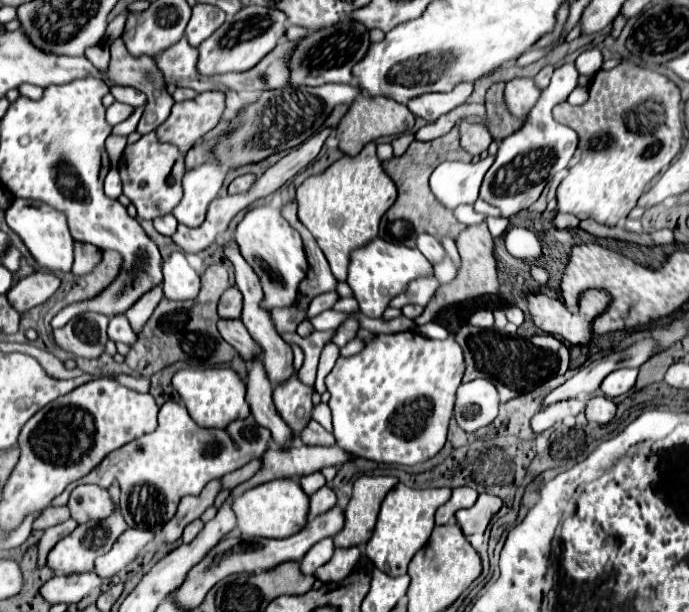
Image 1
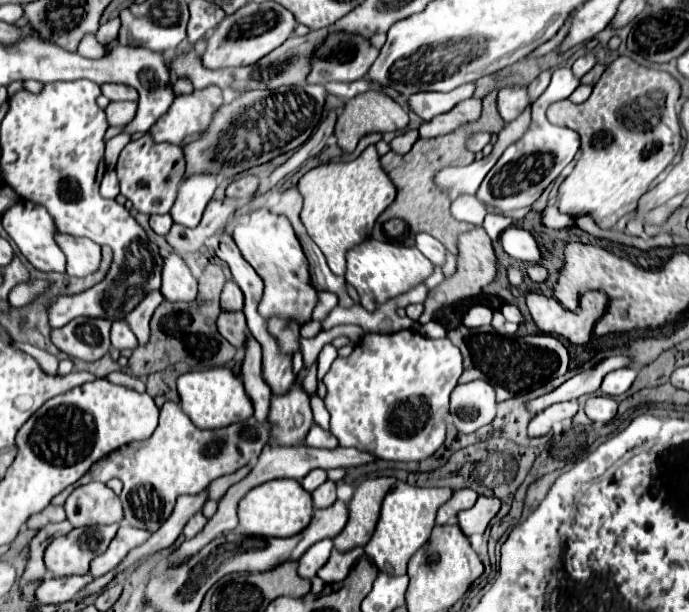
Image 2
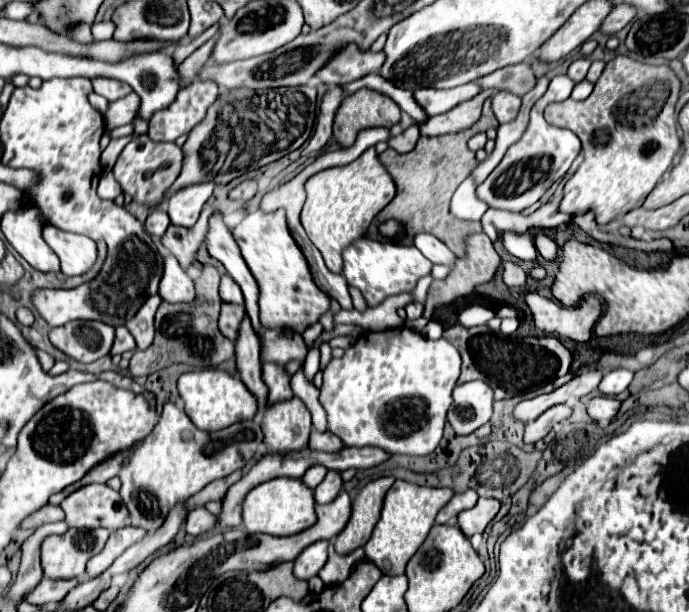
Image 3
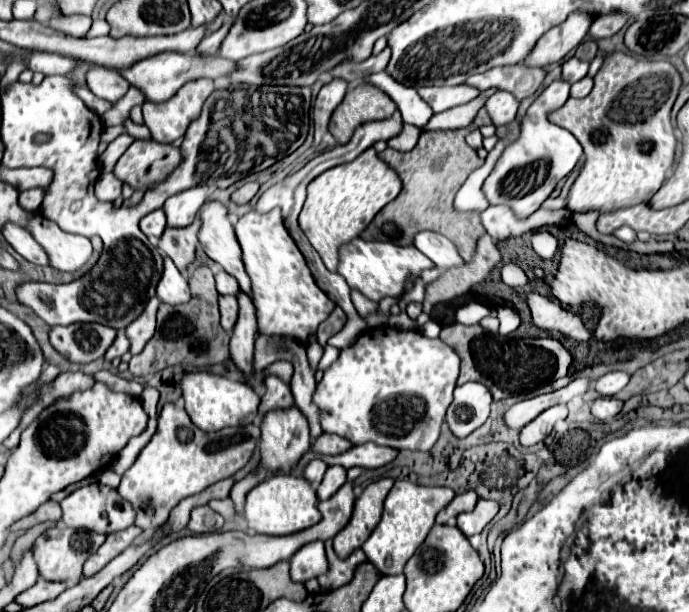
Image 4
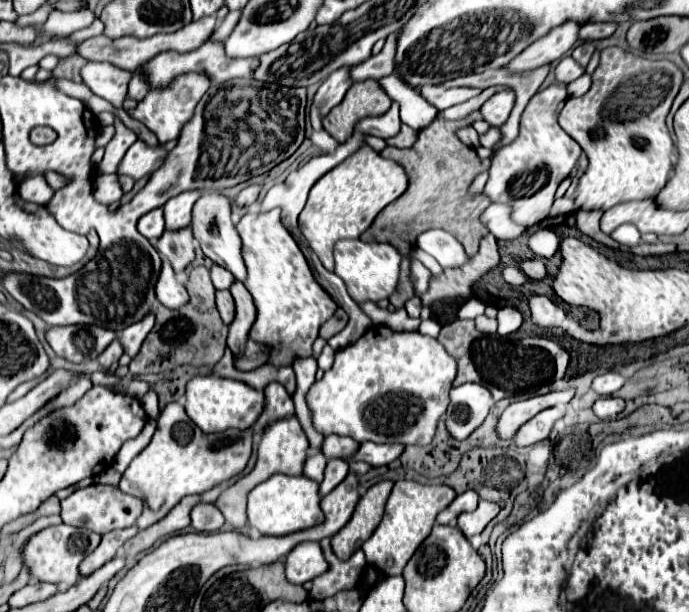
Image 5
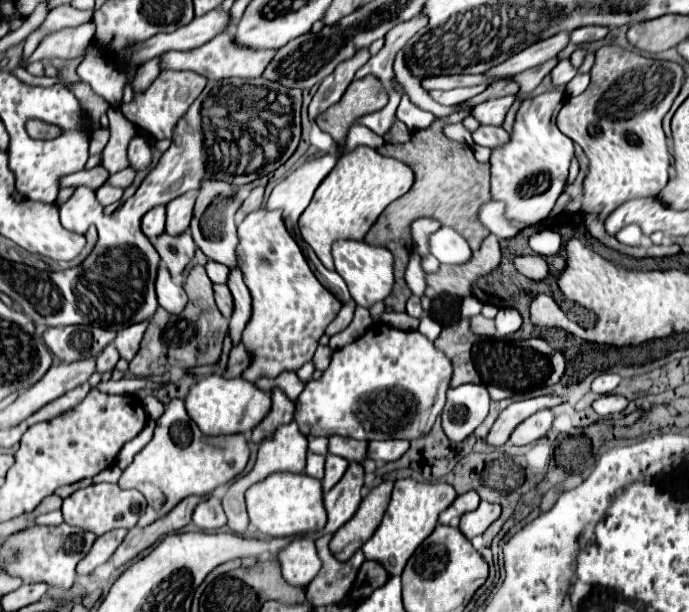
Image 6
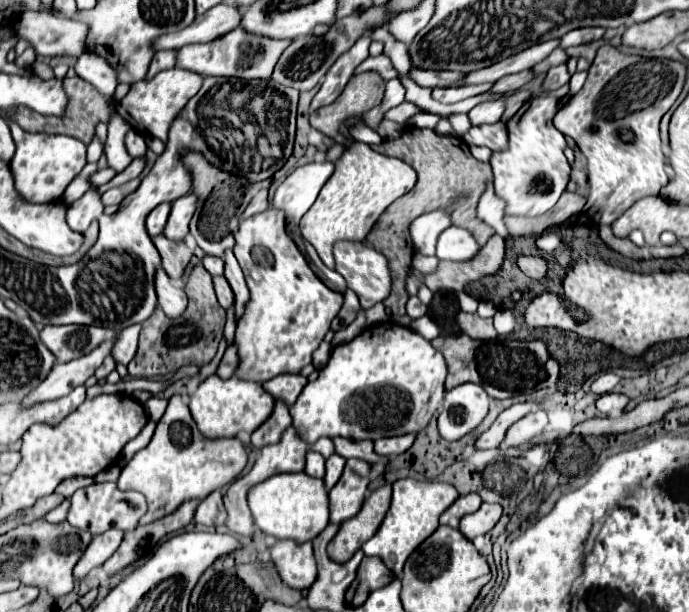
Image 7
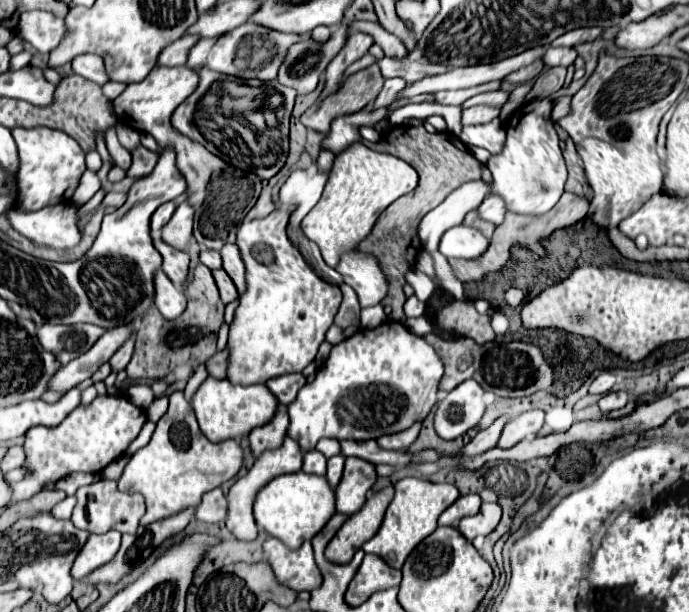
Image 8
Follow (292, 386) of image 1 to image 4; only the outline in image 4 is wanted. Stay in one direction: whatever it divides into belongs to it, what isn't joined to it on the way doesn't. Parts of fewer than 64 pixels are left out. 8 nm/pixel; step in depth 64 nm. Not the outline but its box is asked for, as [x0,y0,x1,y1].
[262,406,310,470]

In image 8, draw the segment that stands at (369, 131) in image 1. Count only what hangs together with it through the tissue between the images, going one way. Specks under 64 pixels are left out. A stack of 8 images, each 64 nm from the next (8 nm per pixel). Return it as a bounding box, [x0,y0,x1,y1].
[300,66,384,134]

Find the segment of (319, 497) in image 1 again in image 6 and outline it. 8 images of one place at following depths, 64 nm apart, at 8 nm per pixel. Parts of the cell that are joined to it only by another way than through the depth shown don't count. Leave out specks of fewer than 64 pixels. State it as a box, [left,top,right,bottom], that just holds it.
[322,454,348,494]

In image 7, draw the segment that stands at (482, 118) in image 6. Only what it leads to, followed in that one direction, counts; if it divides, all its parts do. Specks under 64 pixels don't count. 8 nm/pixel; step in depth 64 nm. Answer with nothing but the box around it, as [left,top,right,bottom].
[468,96,506,124]

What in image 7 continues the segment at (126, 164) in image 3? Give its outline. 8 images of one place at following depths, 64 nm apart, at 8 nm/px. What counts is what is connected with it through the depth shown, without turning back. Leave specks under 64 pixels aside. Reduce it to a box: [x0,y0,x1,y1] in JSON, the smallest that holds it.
[126,130,148,158]

